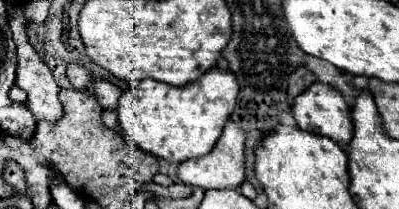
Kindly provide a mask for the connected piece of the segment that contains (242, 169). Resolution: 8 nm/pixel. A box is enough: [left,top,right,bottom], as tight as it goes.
[178,122,246,190]

